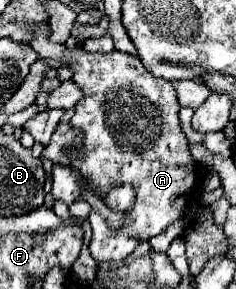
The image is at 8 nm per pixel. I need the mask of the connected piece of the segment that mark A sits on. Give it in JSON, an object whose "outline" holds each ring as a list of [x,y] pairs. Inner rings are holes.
{"outline":[[[32,23],[32,39],[28,45],[44,59],[58,59],[66,67],[72,69],[72,81],[82,89],[84,97],[76,103],[76,115],[72,117],[72,127],[80,129],[84,133],[84,159],[72,161],[72,167],[78,169],[90,183],[90,187],[98,193],[106,193],[112,185],[124,185],[130,183],[136,189],[136,205],[132,211],[128,211],[128,221],[122,229],[112,231],[108,223],[102,223],[102,217],[98,213],[90,213],[88,221],[94,229],[94,237],[90,243],[90,253],[96,261],[122,261],[128,253],[134,251],[134,245],[142,239],[150,239],[164,231],[172,221],[176,221],[186,209],[190,195],[200,185],[200,173],[198,165],[192,159],[192,155],[186,149],[186,135],[180,127],[178,111],[180,103],[176,99],[176,91],[170,81],[158,79],[152,73],[146,71],[146,67],[140,63],[136,55],[112,51],[112,53],[86,53],[80,45],[74,49],[68,49],[66,43],[54,43],[50,37],[50,25],[48,23]]]}

